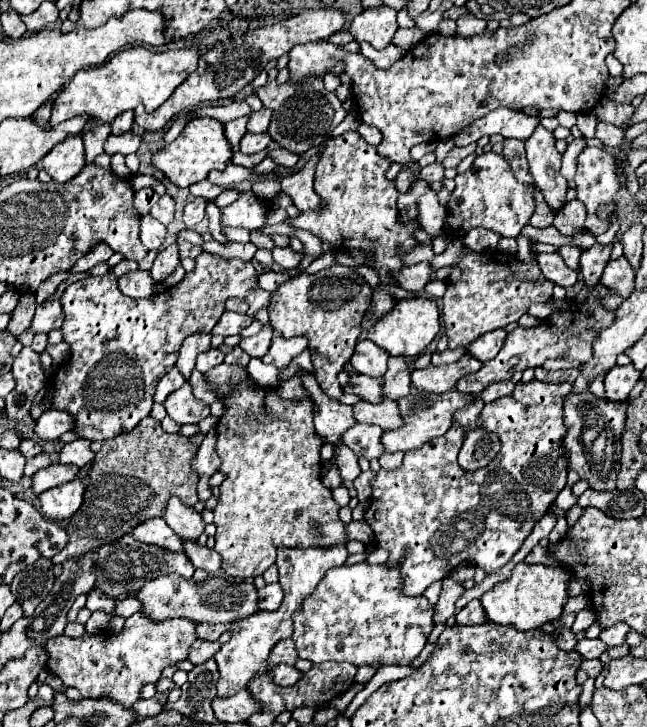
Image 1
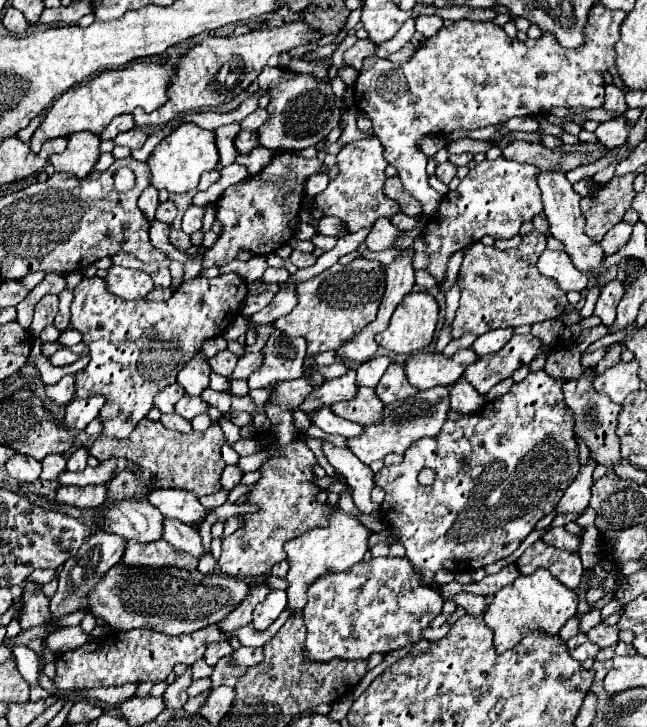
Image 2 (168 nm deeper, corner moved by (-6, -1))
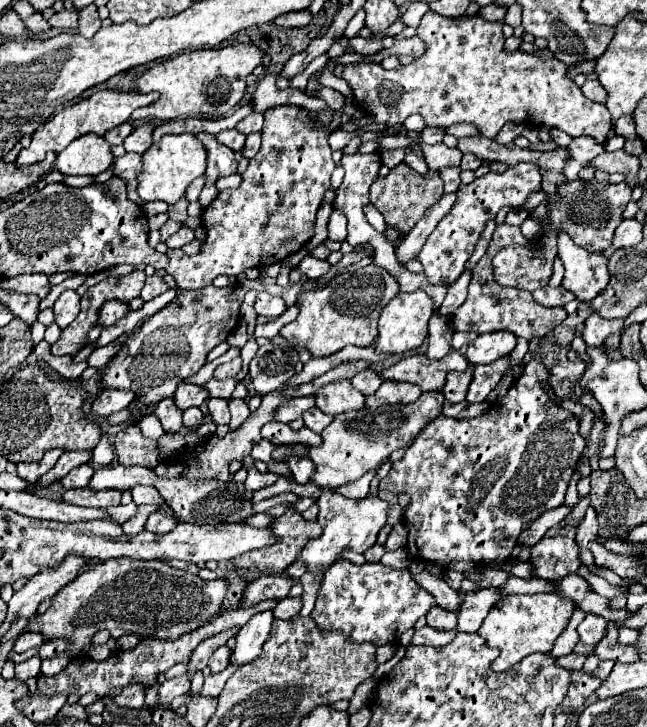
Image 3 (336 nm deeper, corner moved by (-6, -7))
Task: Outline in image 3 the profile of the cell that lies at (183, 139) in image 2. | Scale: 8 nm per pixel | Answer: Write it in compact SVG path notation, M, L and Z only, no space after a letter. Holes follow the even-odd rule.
M190 133L164 135L142 155L142 171L136 177L138 195L142 197L142 201L176 203L180 197L184 197L186 187L192 183L192 179L204 175L204 171L206 171L206 151L204 145L194 139L194 135Z

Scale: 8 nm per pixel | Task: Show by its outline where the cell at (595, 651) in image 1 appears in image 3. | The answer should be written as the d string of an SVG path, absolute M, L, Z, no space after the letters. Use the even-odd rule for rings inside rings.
M570 653L570 655L566 655L566 657L558 657L558 659L556 659L556 665L560 665L560 667L572 671L572 669L582 669L584 661L586 661L586 655Z

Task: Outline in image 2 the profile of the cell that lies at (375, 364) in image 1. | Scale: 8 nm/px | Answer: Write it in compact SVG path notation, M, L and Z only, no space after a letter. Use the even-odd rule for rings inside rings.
M372 357L368 361L364 361L358 369L356 369L356 375L358 375L358 385L364 385L364 387L376 387L380 377L384 375L384 371L388 369L390 365L390 359L388 357Z

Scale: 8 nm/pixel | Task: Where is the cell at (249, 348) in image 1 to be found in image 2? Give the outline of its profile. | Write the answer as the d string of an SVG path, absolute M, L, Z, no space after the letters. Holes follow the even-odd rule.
M262 351L246 353L238 359L238 365L236 365L234 373L228 379L248 379L256 369L260 369L262 363L264 363L264 353Z

